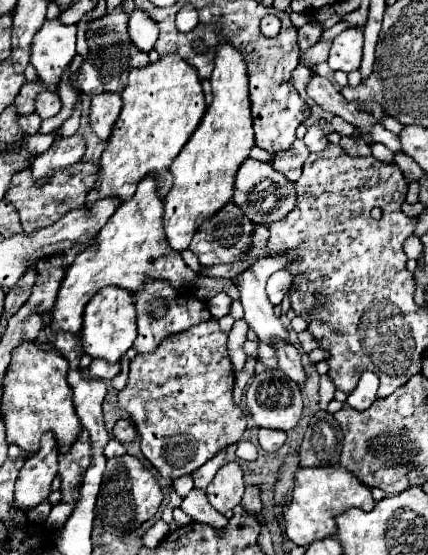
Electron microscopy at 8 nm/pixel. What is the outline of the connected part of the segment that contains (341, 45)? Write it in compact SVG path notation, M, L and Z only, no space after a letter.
M353 27L333 39L329 65L333 71L357 71L363 55L363 33Z

